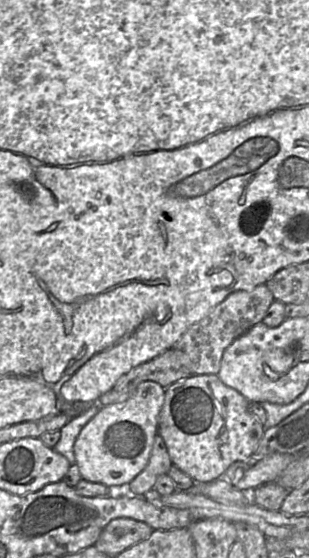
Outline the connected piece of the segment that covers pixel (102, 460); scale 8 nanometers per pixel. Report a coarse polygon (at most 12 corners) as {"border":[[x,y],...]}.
{"border":[[165,389],[99,406],[74,443],[82,479],[124,487],[146,467]]}

